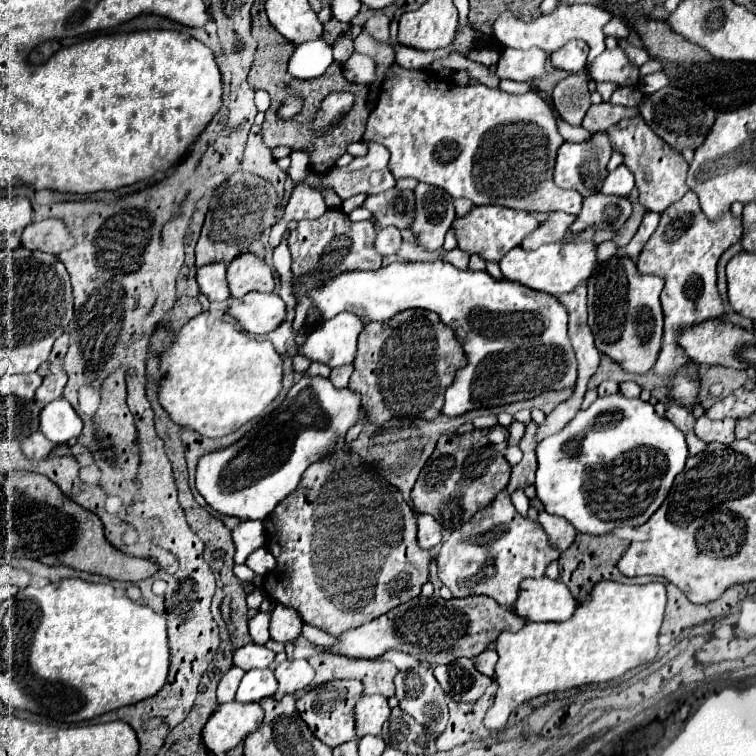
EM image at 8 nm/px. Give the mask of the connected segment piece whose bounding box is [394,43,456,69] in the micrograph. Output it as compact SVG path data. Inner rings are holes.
M450 43L448 47L440 49L440 51L418 51L418 49L412 49L412 47L404 47L404 45L396 45L394 47L396 51L396 61L398 65L402 65L404 69L426 69L434 59L438 57L446 57L450 53L456 51L456 45Z

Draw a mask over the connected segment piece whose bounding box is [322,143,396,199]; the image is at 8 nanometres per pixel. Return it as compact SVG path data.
M368 143L368 153L358 157L348 167L336 167L322 177L324 185L330 185L340 199L348 199L356 193L382 193L394 187L394 177L388 171L386 149L378 143Z

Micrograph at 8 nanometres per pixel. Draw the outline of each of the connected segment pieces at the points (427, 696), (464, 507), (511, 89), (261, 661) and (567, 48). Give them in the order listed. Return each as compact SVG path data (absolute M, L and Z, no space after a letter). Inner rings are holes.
M422 663L416 669L400 671L394 683L400 709L420 725L428 727L434 735L440 735L448 723L448 703L444 691L432 675L432 667Z
M502 425L490 429L474 429L464 435L442 435L436 451L420 471L420 477L412 489L412 503L418 513L428 513L450 531L462 527L476 515L476 511L488 507L500 491L506 489L510 479L510 463L504 457L508 447L508 429Z
M500 81L500 89L506 93L528 93L532 91L532 85L520 81Z
M248 643L234 653L234 665L244 671L266 669L272 661L274 661L274 653L268 651L264 645L256 645L256 643Z
M572 39L564 47L554 51L550 55L550 61L556 69L580 73L586 67L586 57L588 57L588 45L584 41Z

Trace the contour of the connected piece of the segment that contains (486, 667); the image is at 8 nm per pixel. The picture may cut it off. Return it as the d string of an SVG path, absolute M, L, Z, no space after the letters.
M494 647L486 649L484 653L480 653L476 659L474 659L474 665L478 667L478 671L482 671L484 675L488 677L494 677L494 665L496 665L496 659L498 659L498 653Z

